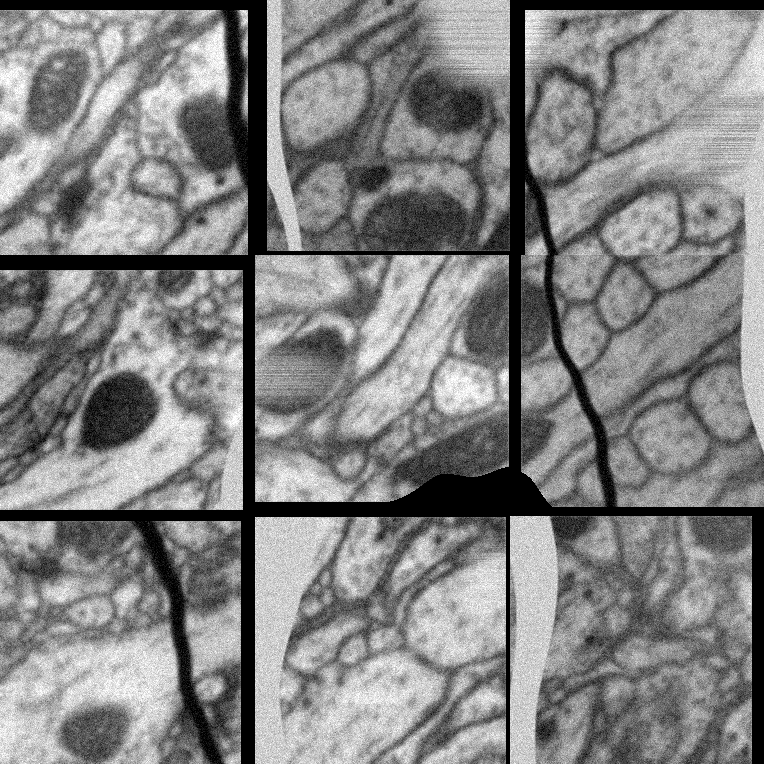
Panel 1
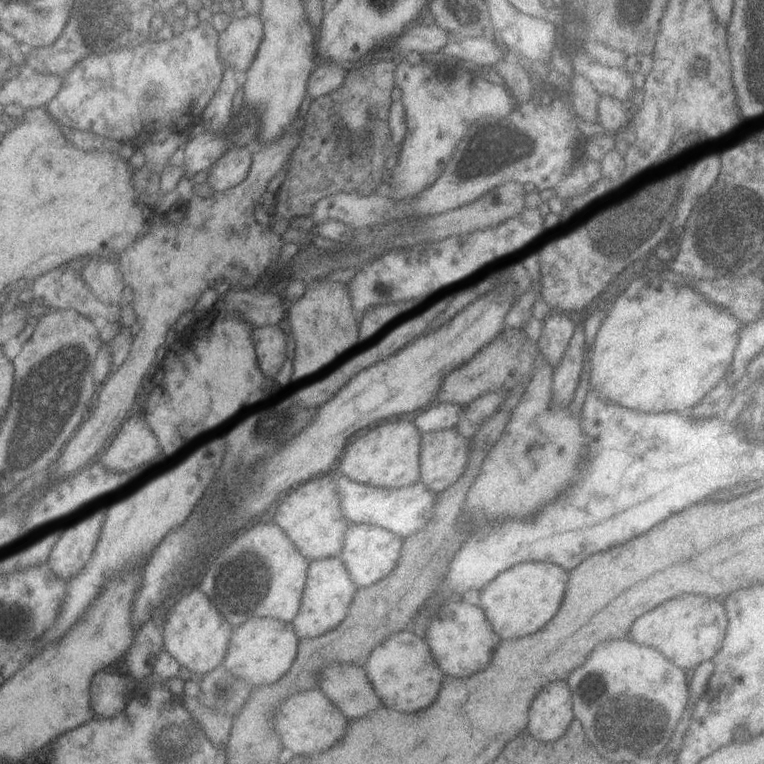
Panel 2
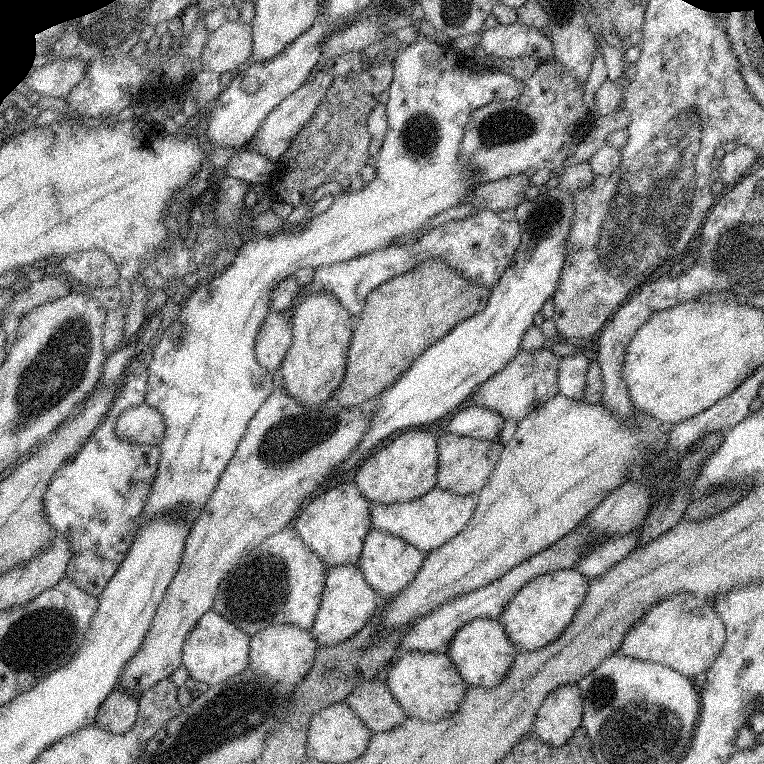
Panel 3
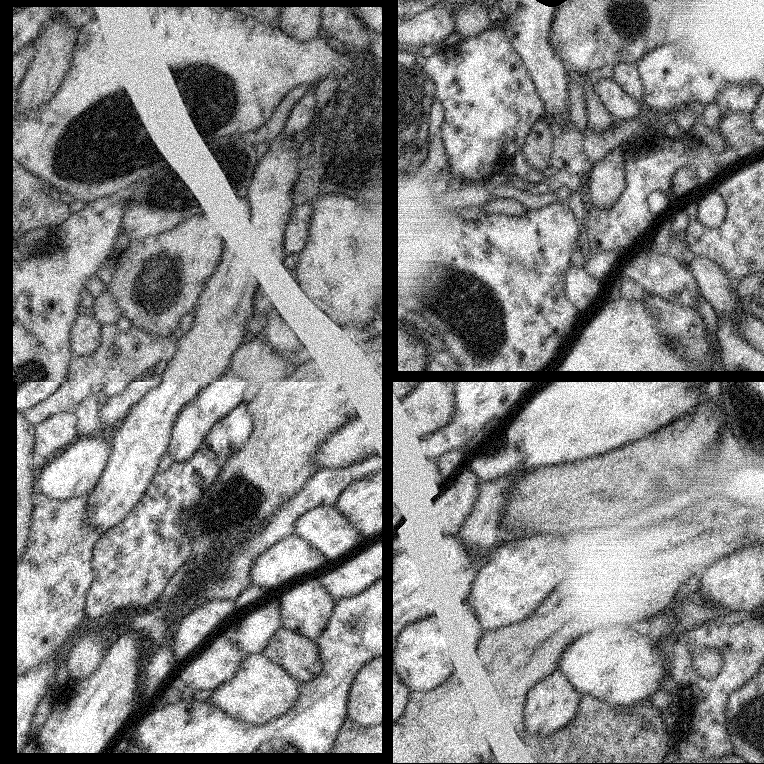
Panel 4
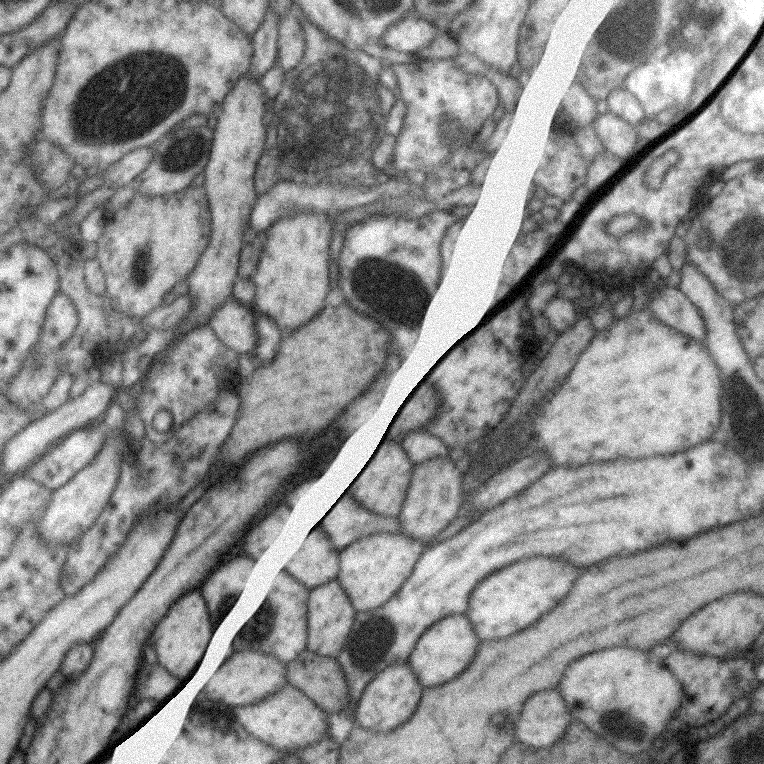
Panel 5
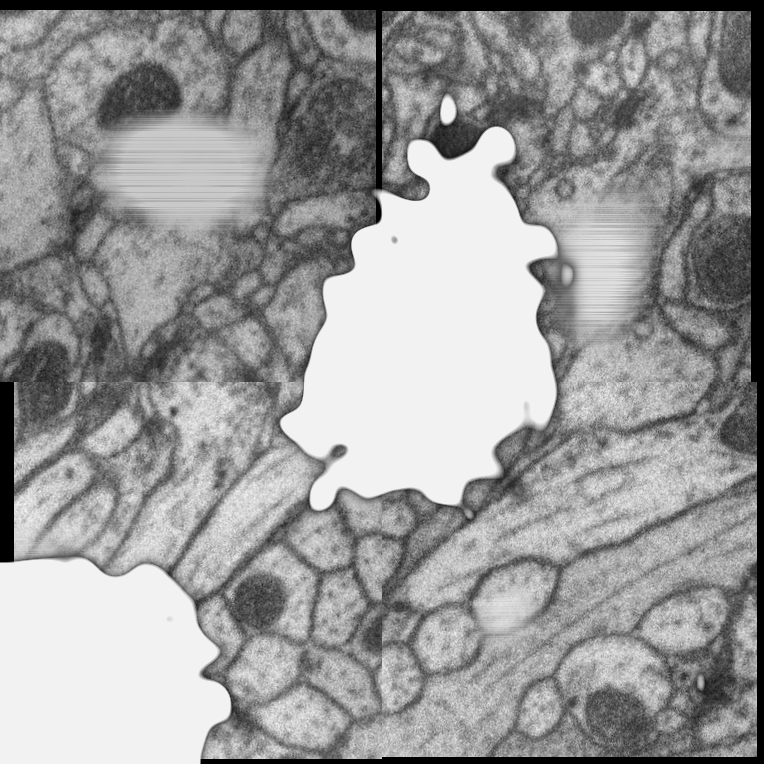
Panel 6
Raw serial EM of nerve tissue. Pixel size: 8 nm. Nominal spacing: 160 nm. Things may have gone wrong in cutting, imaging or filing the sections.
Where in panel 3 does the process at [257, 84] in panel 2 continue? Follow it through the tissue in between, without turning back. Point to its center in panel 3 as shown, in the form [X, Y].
[285, 8]

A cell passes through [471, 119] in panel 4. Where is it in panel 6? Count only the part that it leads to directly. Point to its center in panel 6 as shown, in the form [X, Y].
[415, 98]

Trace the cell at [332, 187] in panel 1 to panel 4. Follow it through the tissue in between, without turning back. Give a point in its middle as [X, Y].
[553, 704]

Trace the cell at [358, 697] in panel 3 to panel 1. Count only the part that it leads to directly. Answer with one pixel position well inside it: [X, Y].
[620, 461]

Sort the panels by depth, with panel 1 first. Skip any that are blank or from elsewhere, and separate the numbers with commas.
1, 3, 2, 6, 5, 4

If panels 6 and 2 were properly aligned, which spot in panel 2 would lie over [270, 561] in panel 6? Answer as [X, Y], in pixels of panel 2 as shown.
[247, 552]

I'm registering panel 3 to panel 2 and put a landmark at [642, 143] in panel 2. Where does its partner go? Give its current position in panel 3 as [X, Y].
[631, 123]

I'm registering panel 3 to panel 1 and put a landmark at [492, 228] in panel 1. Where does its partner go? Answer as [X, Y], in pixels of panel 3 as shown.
[714, 741]

